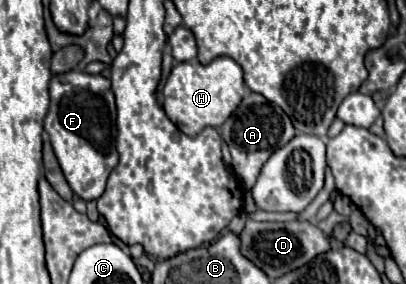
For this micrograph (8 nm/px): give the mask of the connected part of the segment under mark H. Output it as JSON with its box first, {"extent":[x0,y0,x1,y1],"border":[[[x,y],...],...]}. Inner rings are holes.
{"extent":[164,57,244,137],"border":[[[218,57],[214,59],[210,65],[200,65],[198,61],[184,61],[184,63],[178,63],[172,67],[172,73],[164,85],[164,113],[168,115],[168,119],[172,123],[176,123],[176,127],[186,133],[188,137],[196,137],[204,127],[220,127],[230,115],[232,111],[240,105],[242,101],[242,91],[244,91],[244,79],[242,79],[242,69],[240,65],[230,59],[230,57]]]}

